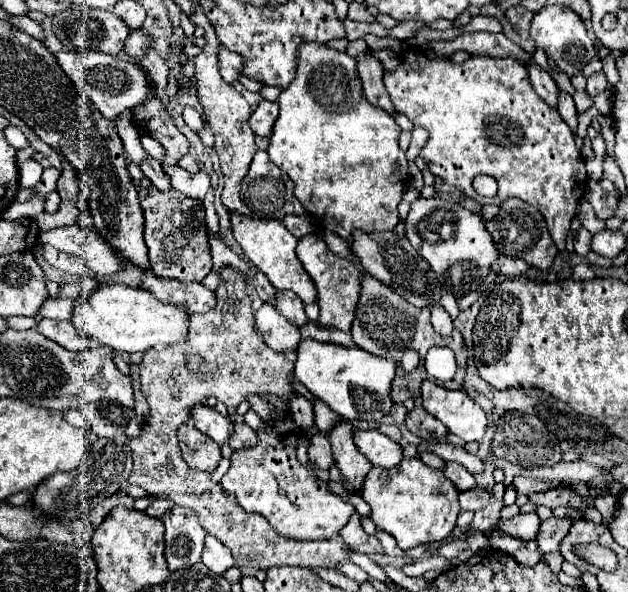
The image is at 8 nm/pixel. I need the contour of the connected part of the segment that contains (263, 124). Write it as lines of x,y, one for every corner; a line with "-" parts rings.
261,101
249,117
249,127
259,137
271,137
273,123
275,123
277,115
279,115
279,103
277,101

